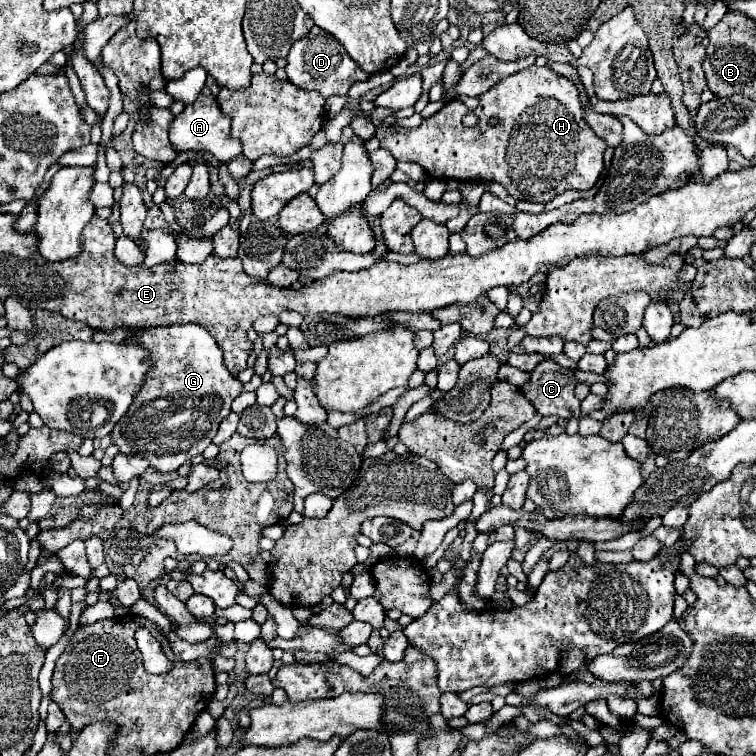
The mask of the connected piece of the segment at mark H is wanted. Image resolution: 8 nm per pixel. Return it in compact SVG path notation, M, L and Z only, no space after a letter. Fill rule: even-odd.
M530 66L500 80L478 100L476 126L462 124L468 108L454 98L418 128L398 132L378 128L376 138L396 160L420 164L430 178L498 182L516 200L550 202L566 190L588 190L596 184L606 144L584 124L578 90L568 78L550 68ZM490 118L498 118L498 124L492 126Z

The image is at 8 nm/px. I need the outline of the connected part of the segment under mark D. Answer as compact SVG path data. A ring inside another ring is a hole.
M314 26L302 40L298 40L292 50L288 52L288 64L286 64L286 74L288 80L292 84L296 84L302 90L316 90L320 92L324 98L332 96L332 94L346 94L348 88L354 82L366 82L370 80L370 74L362 72L360 66L348 56L348 52L344 50L344 46L328 32L324 32L322 28Z

